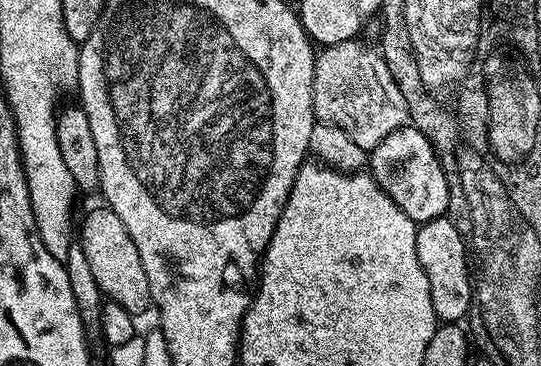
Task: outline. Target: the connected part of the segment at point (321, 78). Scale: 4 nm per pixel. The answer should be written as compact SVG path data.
M360 38L349 39L341 44L331 44L322 46L315 55L315 77L313 78L313 113L320 122L330 123L331 125L339 125L339 129L343 129L355 141L355 145L359 145L367 153L372 152L375 145L379 145L379 141L383 141L383 137L387 137L391 133L395 133L401 127L406 126L410 122L409 106L403 97L403 93L399 89L399 85L395 81L395 77L391 77L391 69L385 63L385 56L381 54L376 46L368 47L365 43L360 43Z

